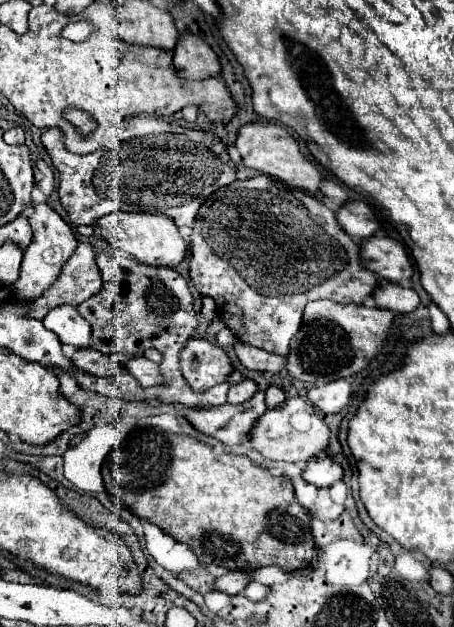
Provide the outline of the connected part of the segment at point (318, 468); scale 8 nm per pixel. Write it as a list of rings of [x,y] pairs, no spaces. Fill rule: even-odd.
[[[314,457],[308,461],[302,477],[306,483],[312,483],[316,487],[330,487],[342,479],[342,467],[330,457]]]

